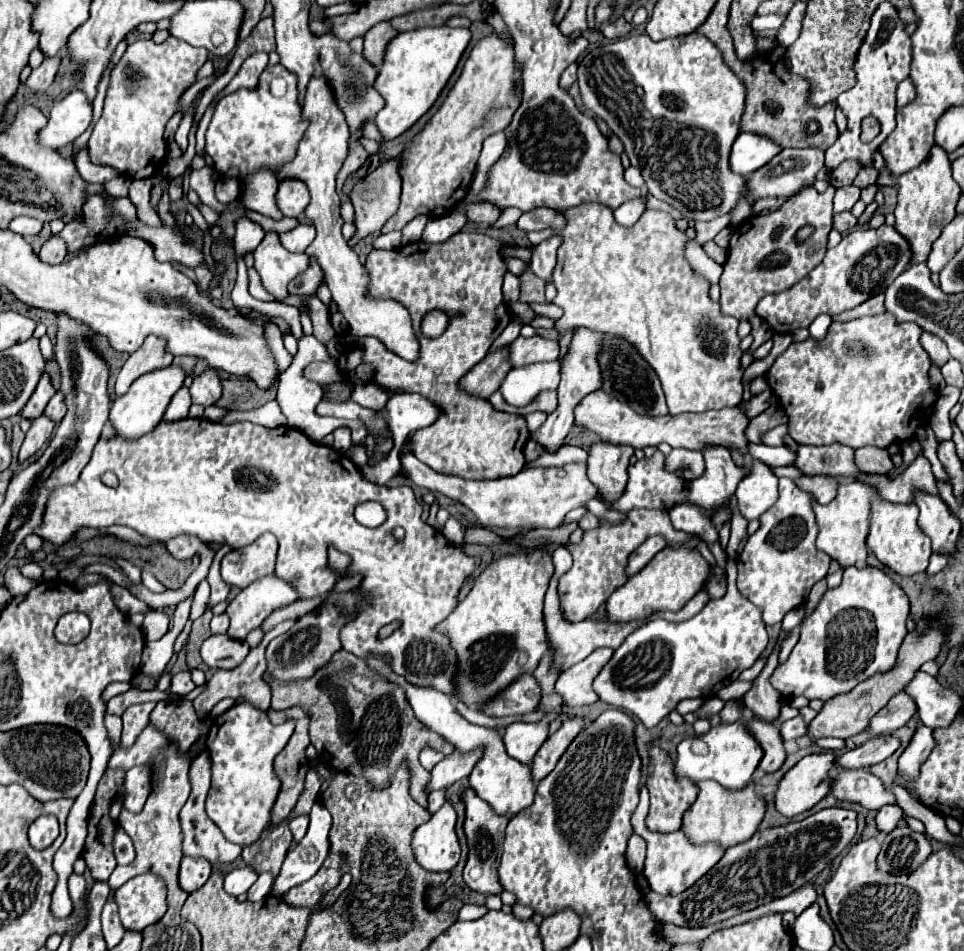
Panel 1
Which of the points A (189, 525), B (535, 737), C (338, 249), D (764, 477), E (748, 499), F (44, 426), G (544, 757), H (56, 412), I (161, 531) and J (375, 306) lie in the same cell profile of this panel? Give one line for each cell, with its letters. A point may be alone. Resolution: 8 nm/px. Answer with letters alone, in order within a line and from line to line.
A I
B
C J
D E
F
G
H

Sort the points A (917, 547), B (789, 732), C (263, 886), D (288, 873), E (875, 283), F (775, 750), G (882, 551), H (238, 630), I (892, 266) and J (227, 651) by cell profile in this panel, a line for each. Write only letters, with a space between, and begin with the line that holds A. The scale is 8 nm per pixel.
A G
B
C
D
E I
F
H
J

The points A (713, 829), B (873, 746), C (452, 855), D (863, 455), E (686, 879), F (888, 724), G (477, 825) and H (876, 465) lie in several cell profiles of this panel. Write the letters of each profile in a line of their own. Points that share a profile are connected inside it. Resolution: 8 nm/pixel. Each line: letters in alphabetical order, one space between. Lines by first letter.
A
B
C
D H
E
F
G

